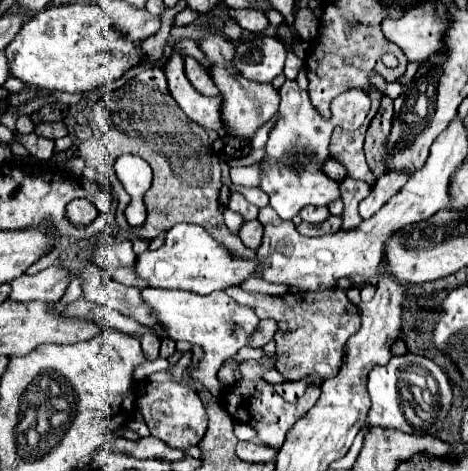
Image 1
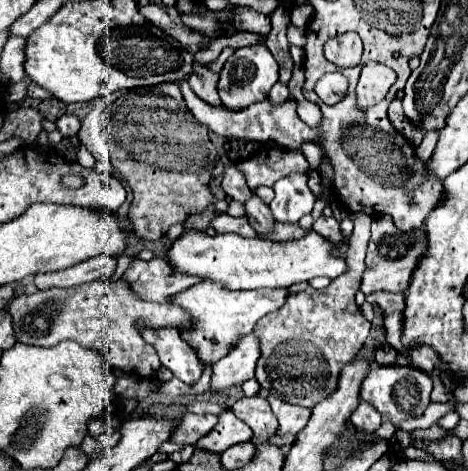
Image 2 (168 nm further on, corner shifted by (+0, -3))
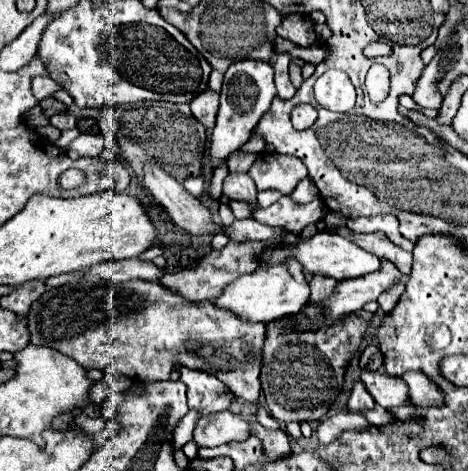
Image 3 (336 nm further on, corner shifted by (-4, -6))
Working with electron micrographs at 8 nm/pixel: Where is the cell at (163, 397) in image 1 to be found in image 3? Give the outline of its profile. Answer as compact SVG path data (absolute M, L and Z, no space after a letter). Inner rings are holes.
M230 411L210 413L204 423L204 431L194 433L198 447L218 447L230 441L240 441L250 435L248 423L232 415Z

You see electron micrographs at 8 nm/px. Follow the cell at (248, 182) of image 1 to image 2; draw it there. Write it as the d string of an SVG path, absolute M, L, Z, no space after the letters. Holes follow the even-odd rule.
M266 148L260 154L244 160L238 164L238 168L246 176L246 184L250 190L256 190L258 186L274 186L276 180L300 172L308 172L308 160L302 152L292 152L284 148Z

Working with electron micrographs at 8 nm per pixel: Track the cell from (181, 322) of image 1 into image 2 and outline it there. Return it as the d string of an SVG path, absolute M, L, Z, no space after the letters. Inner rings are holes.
M202 280L200 284L180 292L178 296L172 298L174 304L182 306L192 314L194 322L188 330L182 330L180 336L198 352L200 360L204 364L214 364L216 360L224 358L232 344L240 338L252 332L254 324L266 316L268 312L280 308L286 300L286 290L276 288L276 290L228 290L220 288L216 280Z

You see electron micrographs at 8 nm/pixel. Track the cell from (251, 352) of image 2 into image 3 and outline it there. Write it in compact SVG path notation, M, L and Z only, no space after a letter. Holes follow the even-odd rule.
M190 409L182 419L180 419L180 423L176 425L176 429L174 429L174 433L172 433L172 449L176 451L176 449L182 449L188 441L192 441L192 431L194 431L194 427L196 427L196 421L198 421L198 417L200 415L196 415L196 413L200 413L198 409Z

